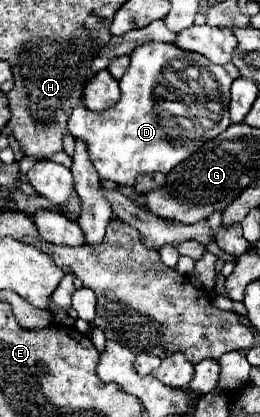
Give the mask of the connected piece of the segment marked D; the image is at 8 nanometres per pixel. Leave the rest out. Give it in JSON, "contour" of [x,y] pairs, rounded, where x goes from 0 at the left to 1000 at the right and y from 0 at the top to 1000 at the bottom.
{"contour":[[[577,98],[508,122],[485,180],[462,189],[462,242],[408,266],[338,266],[323,252],[285,257],[262,285],[262,314],[331,343],[338,372],[392,429],[423,429],[454,444],[515,444],[538,415],[646,415],[762,362],[792,338],[869,314],[892,295],[877,276],[885,204],[892,185],[869,165],[808,151],[785,132],[685,118],[662,103]]]}

